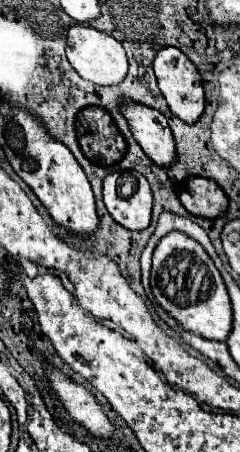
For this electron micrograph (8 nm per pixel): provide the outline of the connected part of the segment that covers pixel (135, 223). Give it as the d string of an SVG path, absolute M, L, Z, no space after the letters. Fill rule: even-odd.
M114 171L104 177L104 205L116 223L130 231L146 229L152 215L152 191L140 173Z

